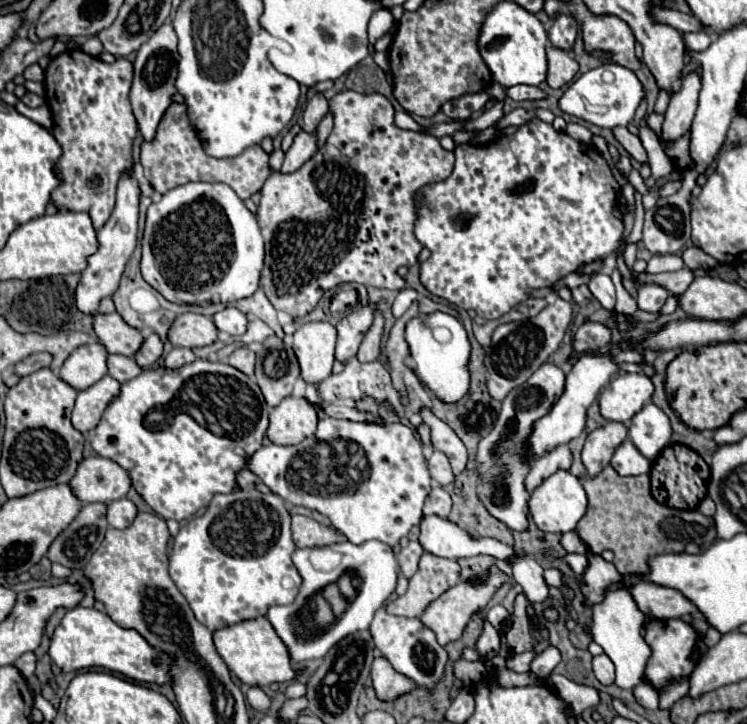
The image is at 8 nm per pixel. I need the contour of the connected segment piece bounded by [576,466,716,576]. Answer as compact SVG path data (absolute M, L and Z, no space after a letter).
M606 466L596 478L584 478L584 490L588 494L588 510L580 518L576 532L594 554L606 548L612 550L614 566L622 576L646 574L652 556L684 552L688 542L708 546L716 540L714 518L698 510L674 510L658 504L650 494L648 474L620 476L612 466Z

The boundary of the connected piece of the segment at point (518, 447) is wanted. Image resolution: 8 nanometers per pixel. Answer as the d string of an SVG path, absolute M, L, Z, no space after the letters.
M542 364L522 386L522 390L512 390L504 402L502 412L494 424L494 430L484 436L478 444L478 496L486 510L504 522L512 530L528 528L528 492L524 488L524 476L528 474L528 460L524 460L524 440L528 440L528 432L532 432L532 424L550 412L552 404L560 398L564 390L564 372L554 364Z

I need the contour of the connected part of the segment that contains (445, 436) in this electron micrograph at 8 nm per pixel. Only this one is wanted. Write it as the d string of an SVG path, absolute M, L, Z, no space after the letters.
M422 408L420 416L430 426L434 448L440 450L440 452L444 452L448 456L454 474L464 472L466 462L468 462L468 452L466 452L466 446L462 444L462 440L456 436L456 432L446 422L442 422L440 418L436 418L430 408Z

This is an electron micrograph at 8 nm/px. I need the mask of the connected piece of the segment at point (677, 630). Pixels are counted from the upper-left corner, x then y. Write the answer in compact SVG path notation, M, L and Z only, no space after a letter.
M650 620L646 624L646 640L652 648L652 656L648 660L648 668L646 668L646 680L656 686L662 688L666 682L670 680L678 680L684 676L692 674L694 668L694 660L692 660L692 648L698 642L698 632L682 622L682 620Z

